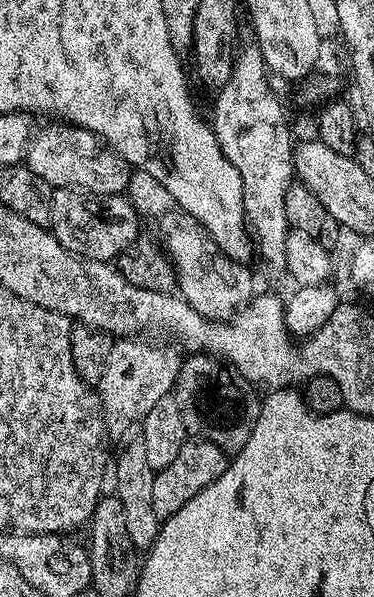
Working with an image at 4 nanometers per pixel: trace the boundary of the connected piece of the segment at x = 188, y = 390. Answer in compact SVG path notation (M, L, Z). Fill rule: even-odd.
M193 353L182 358L181 368L171 392L174 401L179 405L179 414L183 417L183 425L190 436L200 437L219 445L227 453L236 453L247 445L247 437L251 437L251 429L261 412L262 400L257 399L254 384L247 383L244 377L222 360L208 353Z

